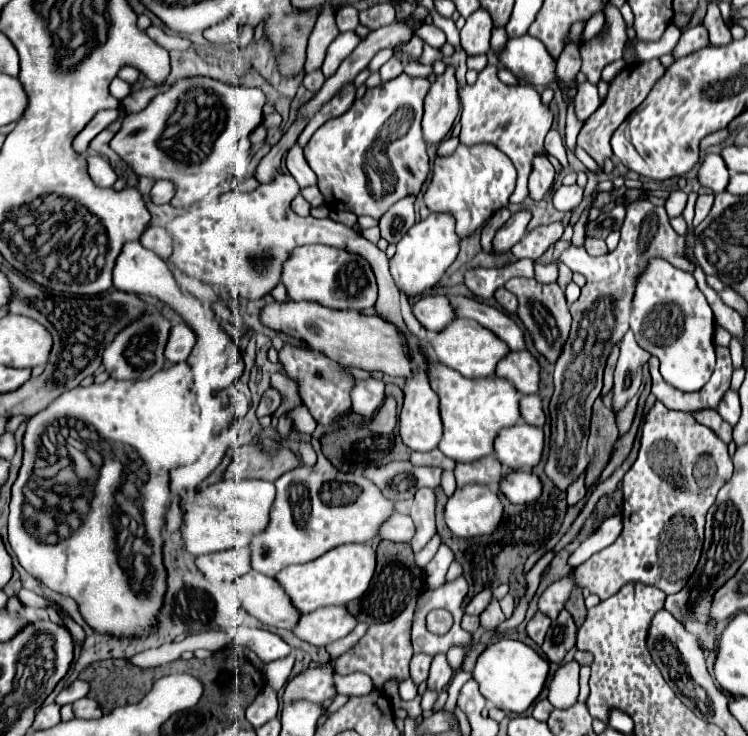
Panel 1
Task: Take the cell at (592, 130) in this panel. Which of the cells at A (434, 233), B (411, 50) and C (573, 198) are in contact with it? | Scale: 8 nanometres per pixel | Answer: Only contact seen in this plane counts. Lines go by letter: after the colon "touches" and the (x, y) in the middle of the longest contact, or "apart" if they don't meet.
A: apart
B: apart
C: apart

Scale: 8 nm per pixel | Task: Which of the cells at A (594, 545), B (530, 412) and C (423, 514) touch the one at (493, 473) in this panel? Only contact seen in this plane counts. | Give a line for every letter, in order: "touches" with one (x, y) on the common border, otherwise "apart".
A: apart
B: apart
C: apart

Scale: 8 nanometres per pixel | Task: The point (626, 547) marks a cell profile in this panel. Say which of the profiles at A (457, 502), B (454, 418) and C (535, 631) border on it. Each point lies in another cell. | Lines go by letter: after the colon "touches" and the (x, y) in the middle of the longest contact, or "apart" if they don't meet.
A: apart
B: apart
C: touches (544, 614)

